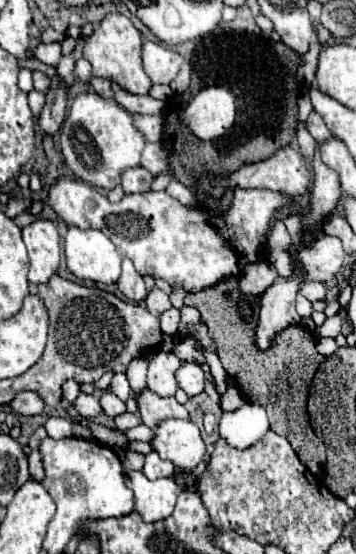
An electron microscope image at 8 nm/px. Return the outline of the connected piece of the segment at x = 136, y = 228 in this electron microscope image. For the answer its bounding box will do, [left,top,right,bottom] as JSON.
[47,176,289,292]

